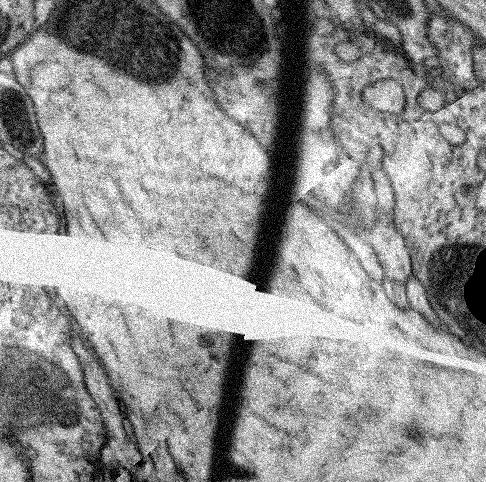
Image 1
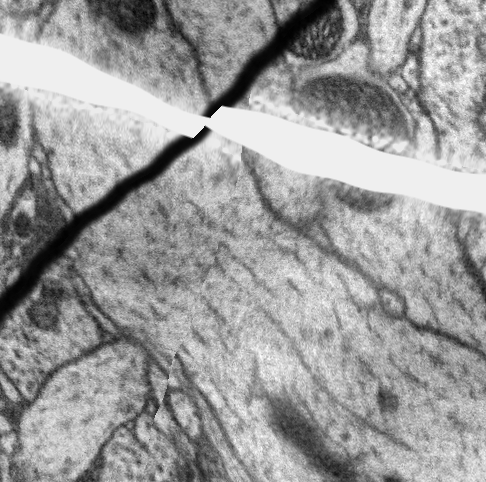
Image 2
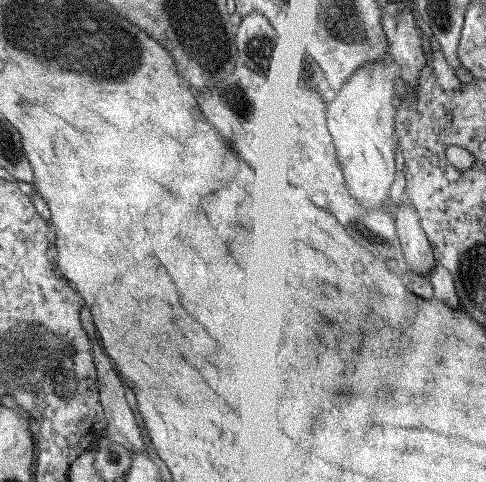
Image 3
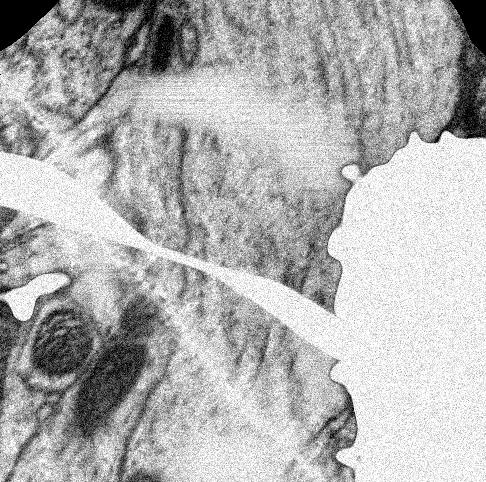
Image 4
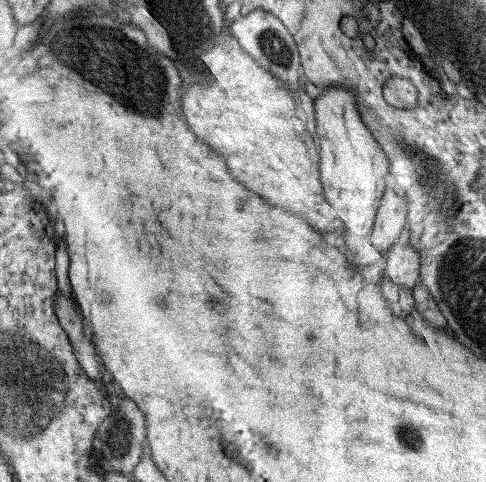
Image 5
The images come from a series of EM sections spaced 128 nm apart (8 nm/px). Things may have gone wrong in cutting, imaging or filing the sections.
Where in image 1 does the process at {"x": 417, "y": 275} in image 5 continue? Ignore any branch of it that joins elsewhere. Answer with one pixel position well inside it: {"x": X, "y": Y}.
{"x": 395, "y": 258}

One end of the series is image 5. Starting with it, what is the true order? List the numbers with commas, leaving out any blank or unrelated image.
5, 1, 3, 4, 2

